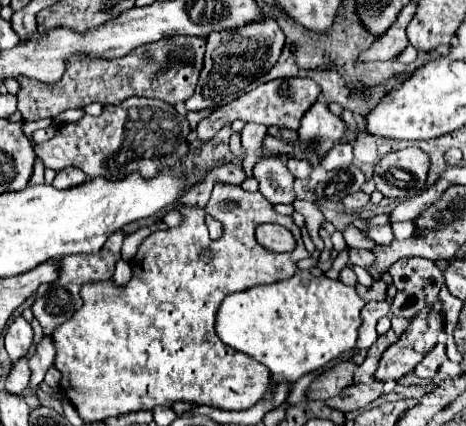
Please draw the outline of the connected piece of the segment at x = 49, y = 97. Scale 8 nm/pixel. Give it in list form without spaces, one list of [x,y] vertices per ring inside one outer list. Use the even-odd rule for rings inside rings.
[[[177,35],[177,39],[161,39],[157,43],[147,43],[141,47],[135,47],[129,55],[121,57],[121,59],[69,59],[69,71],[57,81],[57,83],[41,83],[29,77],[17,77],[17,81],[21,83],[21,91],[17,93],[17,109],[21,111],[23,119],[27,121],[39,121],[43,117],[57,117],[61,111],[65,109],[83,109],[85,105],[99,101],[101,105],[119,105],[123,103],[127,97],[137,95],[137,97],[153,97],[153,99],[161,99],[167,101],[171,105],[179,103],[179,101],[187,101],[197,85],[201,67],[203,67],[203,55],[205,55],[205,43],[207,39],[201,37],[185,37],[185,35]],[[143,53],[151,55],[149,61],[143,59]]]

